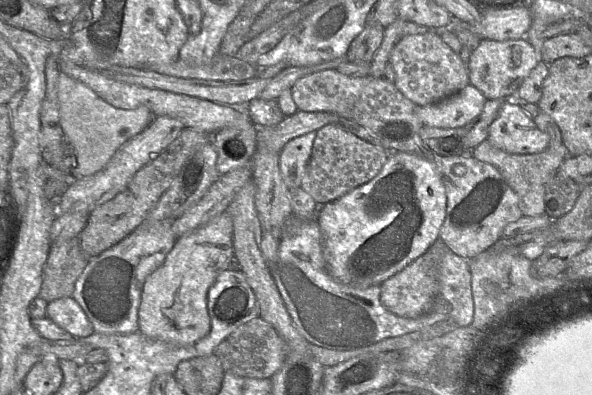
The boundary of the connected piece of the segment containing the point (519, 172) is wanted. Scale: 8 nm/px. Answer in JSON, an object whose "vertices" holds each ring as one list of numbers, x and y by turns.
{"vertices":[[486,139,472,150,471,156,498,169,507,184,517,194,522,214,531,217,545,214,544,196,546,185,568,156,568,151,562,142,560,144,551,144,550,140,549,146,542,152,533,154,509,153,491,145]]}

